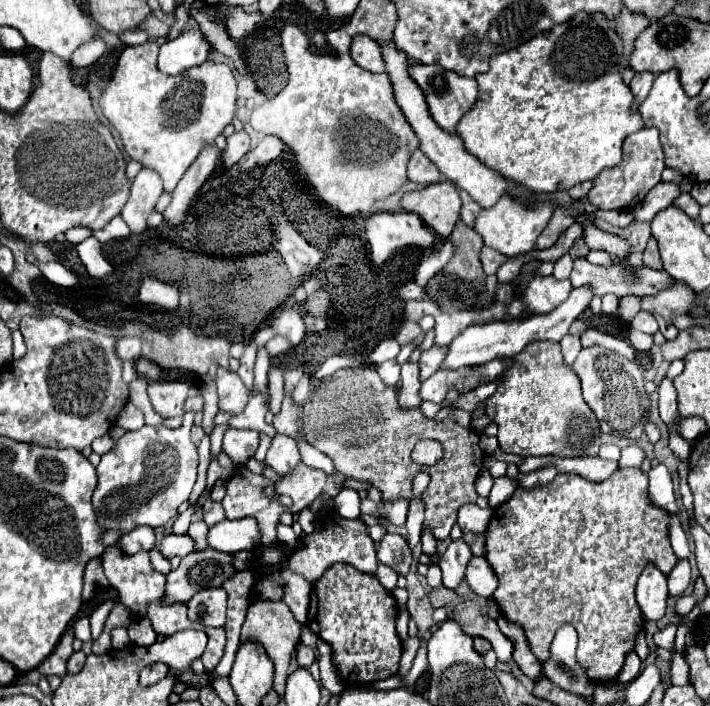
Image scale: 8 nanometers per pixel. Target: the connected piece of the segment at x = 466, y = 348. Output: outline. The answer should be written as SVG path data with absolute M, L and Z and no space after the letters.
M583 286L583 288L575 288L571 292L571 296L559 308L549 312L549 316L529 316L529 318L515 318L509 322L489 322L489 324L469 326L449 344L449 354L441 368L459 368L459 366L467 366L467 364L481 364L483 362L481 356L485 356L485 362L501 358L501 356L515 356L529 342L535 342L535 340L559 342L569 332L569 324L575 318L579 318L581 312L589 306L591 298L593 298L593 288Z

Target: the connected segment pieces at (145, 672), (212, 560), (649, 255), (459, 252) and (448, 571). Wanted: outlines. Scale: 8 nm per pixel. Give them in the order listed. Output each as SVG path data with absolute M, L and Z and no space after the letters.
M153 664L153 666L145 666L143 670L141 670L141 686L145 688L145 686L153 686L153 684L157 684L163 676L165 676L165 666L163 664Z
M213 548L191 552L181 560L177 570L167 574L165 600L189 602L199 590L223 586L225 580L233 578L233 574L237 574L237 568L233 566L233 554Z
M651 238L645 252L643 252L643 266L647 268L653 268L653 270L661 270L661 258L659 258L659 248L657 248L657 242Z
M457 220L457 224L449 236L449 242L455 246L455 252L453 252L453 258L449 260L449 264L443 268L443 272L453 274L463 280L485 282L487 276L481 270L481 260L479 260L479 254L485 246L481 236L477 236L477 232L473 228L469 228L461 220Z
M463 538L453 540L447 546L447 552L439 558L439 566L443 572L443 584L451 590L455 590L465 576L465 564L469 562L469 558L473 556L473 552L469 550L469 546L463 542Z

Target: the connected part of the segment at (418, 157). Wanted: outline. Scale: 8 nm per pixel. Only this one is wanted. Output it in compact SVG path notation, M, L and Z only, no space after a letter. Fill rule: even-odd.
M415 150L409 160L409 180L419 184L435 184L435 182L441 182L443 176L421 150Z

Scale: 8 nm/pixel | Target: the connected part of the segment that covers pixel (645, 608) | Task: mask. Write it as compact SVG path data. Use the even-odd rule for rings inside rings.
M647 564L647 568L641 572L637 580L637 604L647 620L659 620L665 614L665 602L667 602L667 576L657 570L655 564Z

